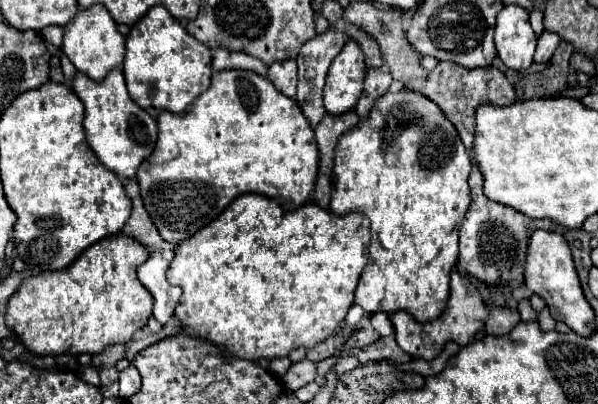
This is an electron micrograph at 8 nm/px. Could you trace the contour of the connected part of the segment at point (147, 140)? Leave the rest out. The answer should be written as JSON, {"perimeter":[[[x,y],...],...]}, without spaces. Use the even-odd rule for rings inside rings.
{"perimeter":[[[112,69],[102,83],[96,83],[86,75],[78,73],[74,77],[72,89],[86,107],[86,119],[84,119],[86,139],[94,149],[94,153],[98,155],[98,159],[116,175],[134,179],[140,163],[150,159],[156,147],[158,125],[152,115],[148,115],[142,107],[138,107],[130,99],[122,69]]]}

